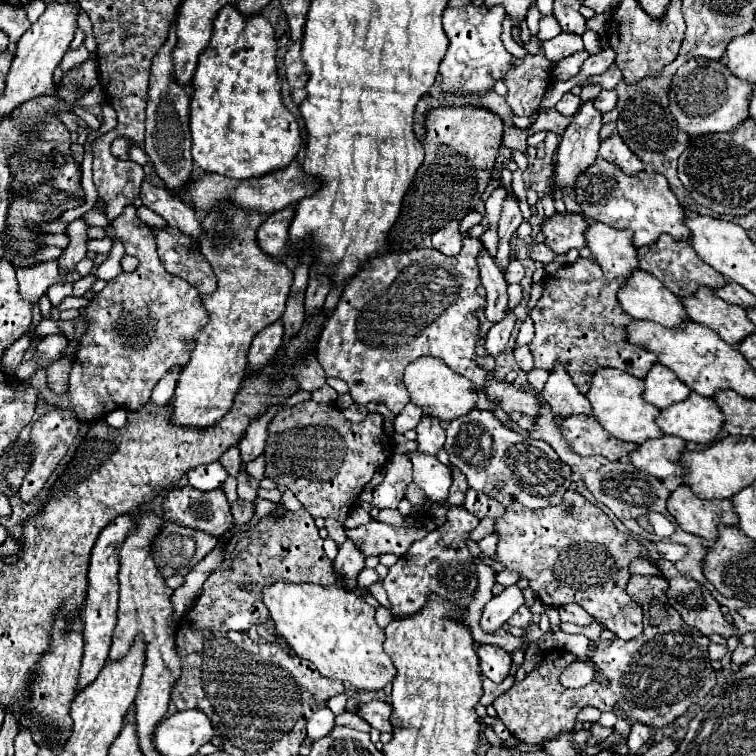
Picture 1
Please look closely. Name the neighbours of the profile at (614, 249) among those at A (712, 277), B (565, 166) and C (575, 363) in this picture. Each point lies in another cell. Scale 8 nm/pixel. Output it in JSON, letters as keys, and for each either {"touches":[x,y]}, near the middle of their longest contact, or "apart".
{"A":{"touches":[637,258]},"B":"apart","C":{"touches":[603,272]}}

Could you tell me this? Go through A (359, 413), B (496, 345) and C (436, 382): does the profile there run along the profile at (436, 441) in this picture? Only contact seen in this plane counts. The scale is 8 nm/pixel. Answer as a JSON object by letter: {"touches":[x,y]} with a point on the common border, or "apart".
{"A":"apart","B":"apart","C":{"touches":[434,417]}}

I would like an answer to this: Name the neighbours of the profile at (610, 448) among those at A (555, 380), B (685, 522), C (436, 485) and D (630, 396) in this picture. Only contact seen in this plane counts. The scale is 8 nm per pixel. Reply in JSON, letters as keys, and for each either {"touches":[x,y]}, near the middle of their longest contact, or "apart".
{"A":{"touches":[574,414]},"B":"apart","C":"apart","D":{"touches":[610,433]}}

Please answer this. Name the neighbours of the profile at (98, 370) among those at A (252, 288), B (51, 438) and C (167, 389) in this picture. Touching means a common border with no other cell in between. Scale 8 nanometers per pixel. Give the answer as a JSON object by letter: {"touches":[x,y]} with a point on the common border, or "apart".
{"A":{"touches":[199,332]},"B":{"touches":[70,410]},"C":{"touches":[159,380]}}

